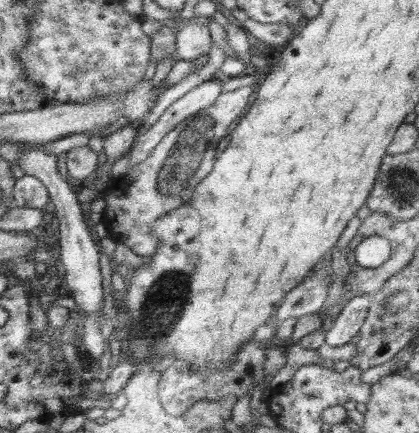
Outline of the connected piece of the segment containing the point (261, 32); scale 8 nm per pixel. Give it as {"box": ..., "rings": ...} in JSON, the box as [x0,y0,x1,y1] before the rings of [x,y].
{"box":[238,17,308,46],"rings":[[[301,17],[297,23],[291,25],[283,23],[265,24],[256,20],[247,19],[238,23],[239,26],[259,42],[271,44],[271,46],[281,46],[286,44],[292,35],[295,35],[303,26],[308,18]]]}

